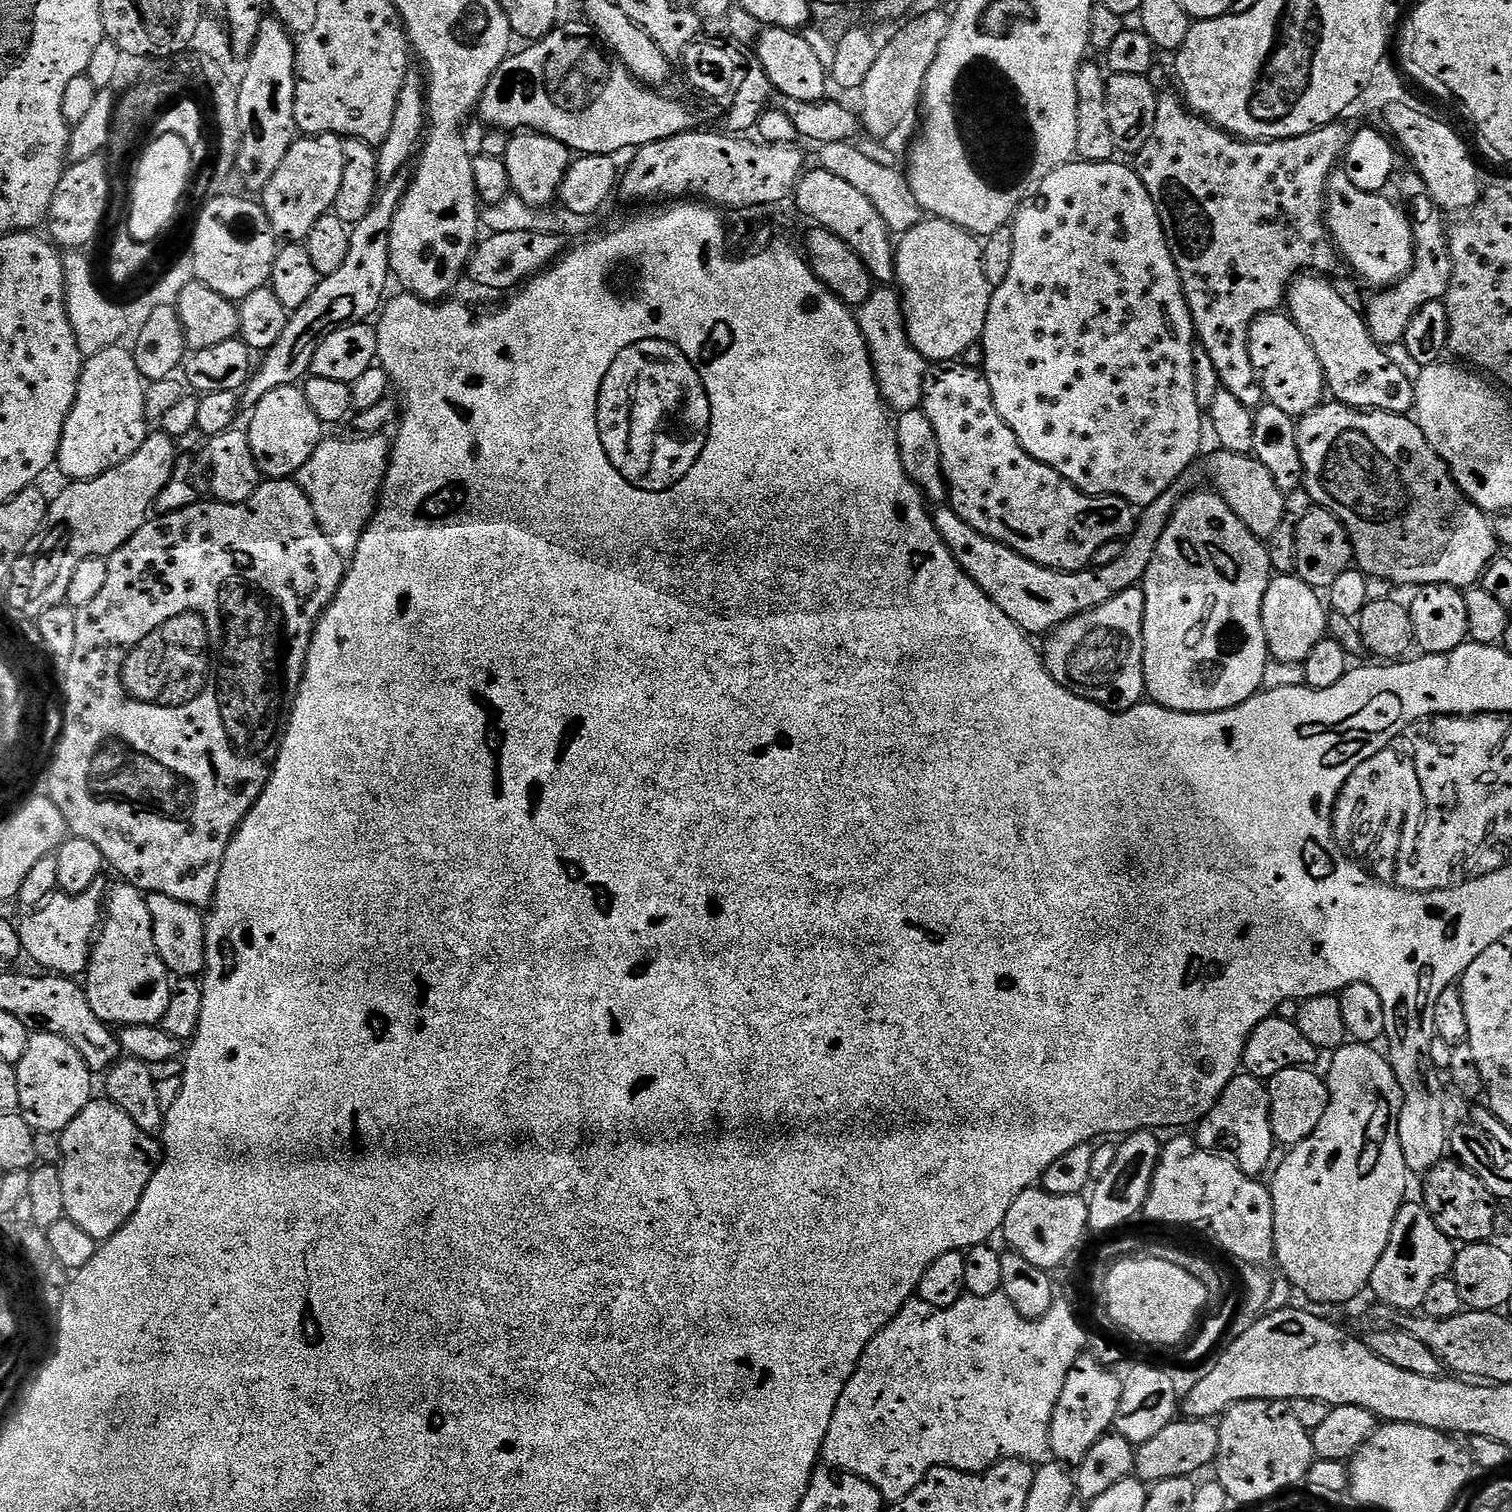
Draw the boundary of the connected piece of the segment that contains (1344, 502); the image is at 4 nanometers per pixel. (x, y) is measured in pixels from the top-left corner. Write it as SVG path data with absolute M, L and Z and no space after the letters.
M1325 402L1319 408L1314 409L1309 416L1299 417L1296 437L1298 438L1298 450L1302 454L1302 466L1304 467L1303 491L1305 493L1308 491L1308 496L1312 499L1311 503L1315 507L1330 509L1344 523L1344 528L1348 531L1348 537L1352 539L1355 567L1365 576L1385 580L1392 586L1394 584L1412 584L1411 586L1445 584L1451 588L1467 590L1479 585L1484 576L1484 571L1492 565L1492 561L1498 555L1498 545L1492 529L1492 520L1473 500L1469 500L1462 489L1457 486L1454 478L1448 472L1448 467L1440 459L1440 455L1432 449L1430 442L1426 442L1420 425L1411 415L1347 408L1345 404L1339 402Z

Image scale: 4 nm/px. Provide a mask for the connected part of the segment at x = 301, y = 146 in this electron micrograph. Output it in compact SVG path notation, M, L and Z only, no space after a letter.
M335 134L301 135L290 150L286 150L282 166L274 170L274 178L262 189L264 213L277 237L292 242L307 241L310 230L314 230L314 222L332 212L334 198L338 198L338 189L342 187L343 145L344 140Z

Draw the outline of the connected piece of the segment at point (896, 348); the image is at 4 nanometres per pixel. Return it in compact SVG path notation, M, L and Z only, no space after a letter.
M888 286L873 287L870 298L859 305L855 318L868 343L868 353L872 355L872 365L876 371L876 381L880 384L880 392L884 395L884 403L896 414L921 407L930 364L922 354L918 354L918 350L914 350L910 342L904 325L904 305L899 291Z

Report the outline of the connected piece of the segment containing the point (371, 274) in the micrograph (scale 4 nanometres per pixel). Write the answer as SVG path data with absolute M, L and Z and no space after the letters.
M401 174L395 176L390 182L386 182L377 191L376 201L370 210L370 214L366 214L366 218L362 218L362 222L353 225L350 230L350 247L346 259L339 266L338 270L321 279L317 290L310 294L310 299L304 302L298 311L289 315L287 326L282 330L282 335L274 346L268 348L268 351L261 357L261 364L257 365L255 372L249 377L249 381L242 390L242 402L247 409L256 407L258 401L265 397L271 390L278 388L286 388L299 383L312 367L312 358L314 350L318 344L326 336L338 327L344 327L347 324L363 323L379 311L383 300L386 286L390 284L389 266L389 246L390 246L390 226L394 226L394 214L398 214L398 206L402 202L402 198L406 194L410 180L407 175Z

